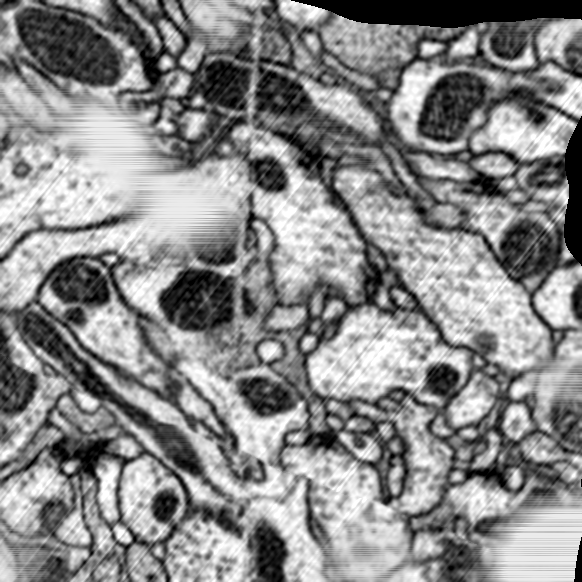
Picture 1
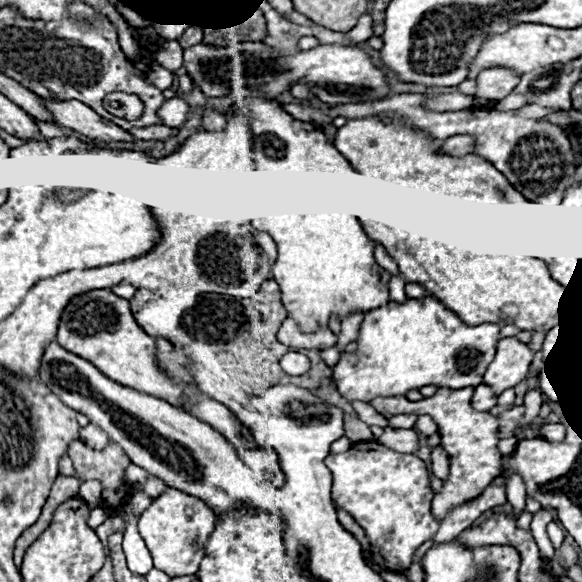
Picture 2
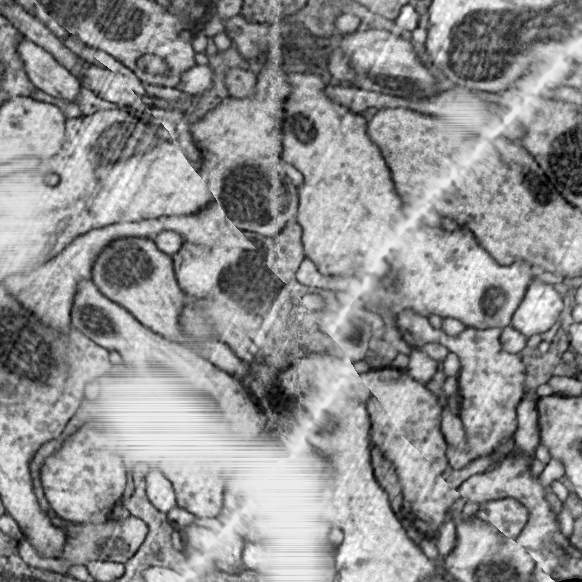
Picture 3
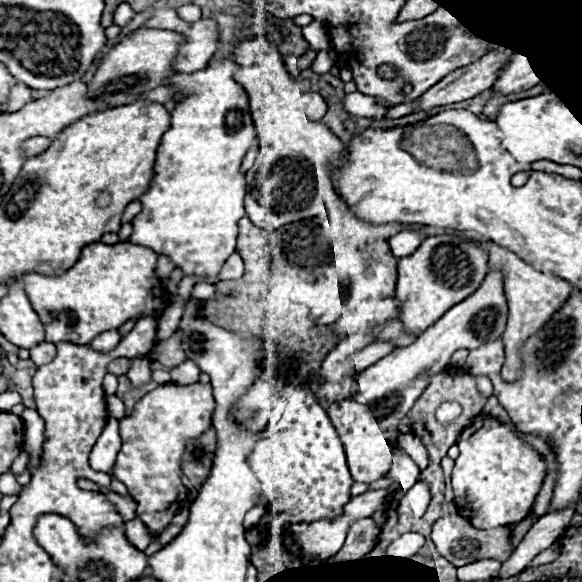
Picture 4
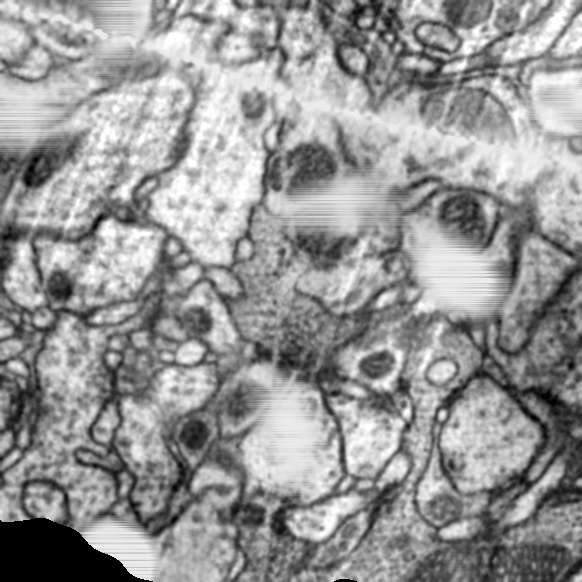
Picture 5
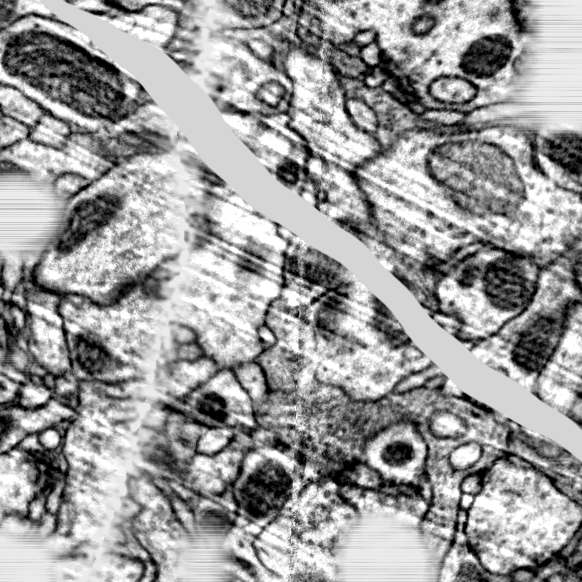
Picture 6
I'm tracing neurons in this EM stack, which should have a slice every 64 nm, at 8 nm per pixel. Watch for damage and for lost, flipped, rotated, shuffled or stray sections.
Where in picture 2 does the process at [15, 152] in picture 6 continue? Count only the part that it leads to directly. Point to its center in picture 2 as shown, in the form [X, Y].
[539, 159]

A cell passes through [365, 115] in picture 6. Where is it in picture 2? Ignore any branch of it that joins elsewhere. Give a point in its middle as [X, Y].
[214, 119]

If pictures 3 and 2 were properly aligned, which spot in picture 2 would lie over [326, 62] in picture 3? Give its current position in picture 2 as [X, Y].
[289, 81]

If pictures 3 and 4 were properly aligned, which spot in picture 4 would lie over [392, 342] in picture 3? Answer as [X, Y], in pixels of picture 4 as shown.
[167, 354]

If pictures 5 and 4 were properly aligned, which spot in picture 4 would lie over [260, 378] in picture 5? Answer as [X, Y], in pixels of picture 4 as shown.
[256, 393]

